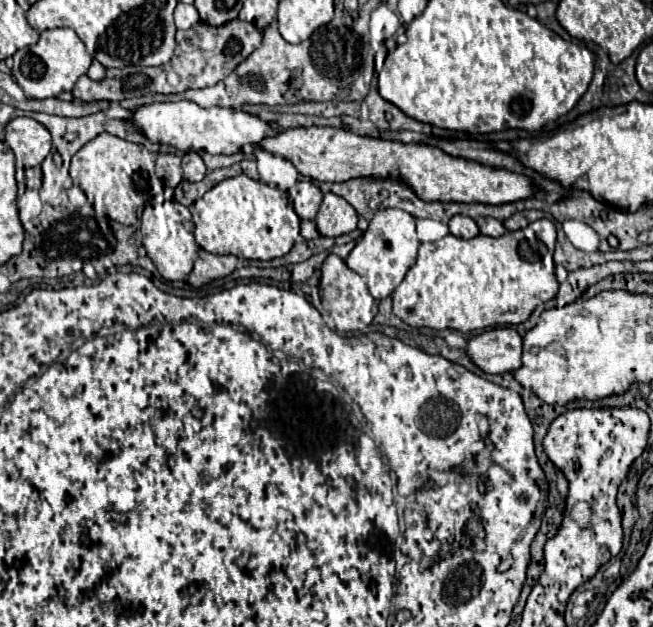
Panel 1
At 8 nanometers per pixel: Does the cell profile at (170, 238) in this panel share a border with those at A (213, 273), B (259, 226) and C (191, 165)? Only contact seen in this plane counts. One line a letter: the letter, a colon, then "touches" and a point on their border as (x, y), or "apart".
A: touches (193, 263)
B: touches (191, 219)
C: apart

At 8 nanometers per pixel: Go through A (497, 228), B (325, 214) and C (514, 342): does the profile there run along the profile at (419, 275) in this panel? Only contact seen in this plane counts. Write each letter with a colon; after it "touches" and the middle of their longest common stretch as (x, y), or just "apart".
A: touches (492, 236)
B: apart
C: touches (496, 327)

